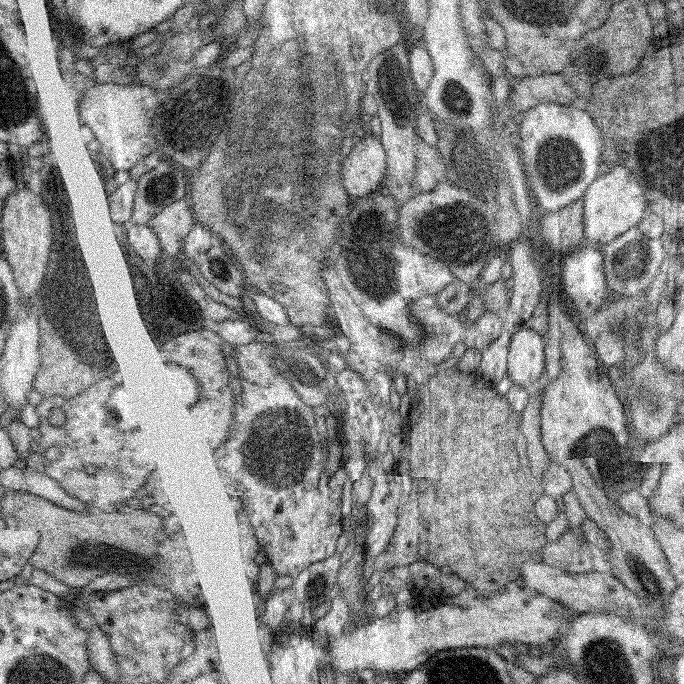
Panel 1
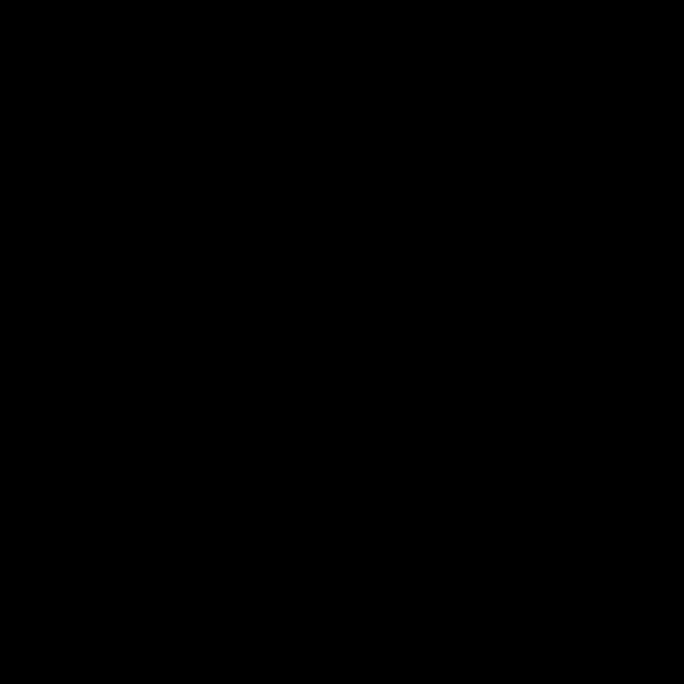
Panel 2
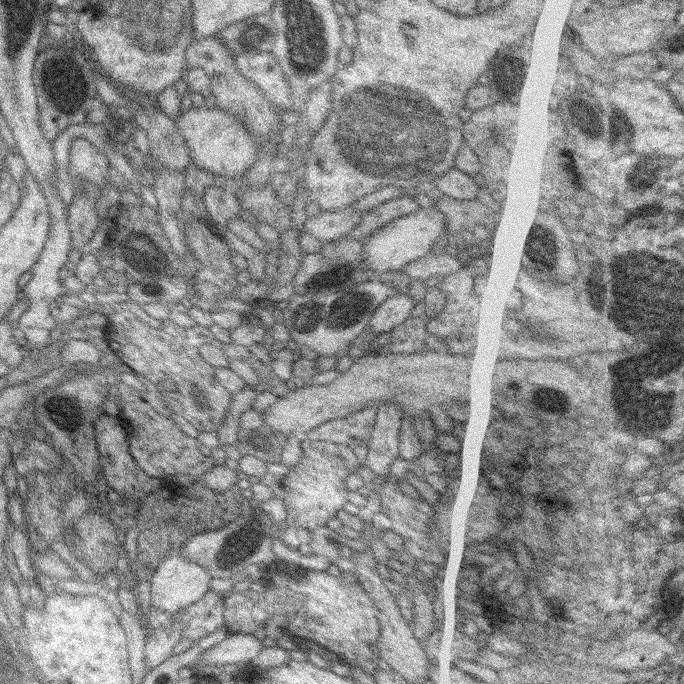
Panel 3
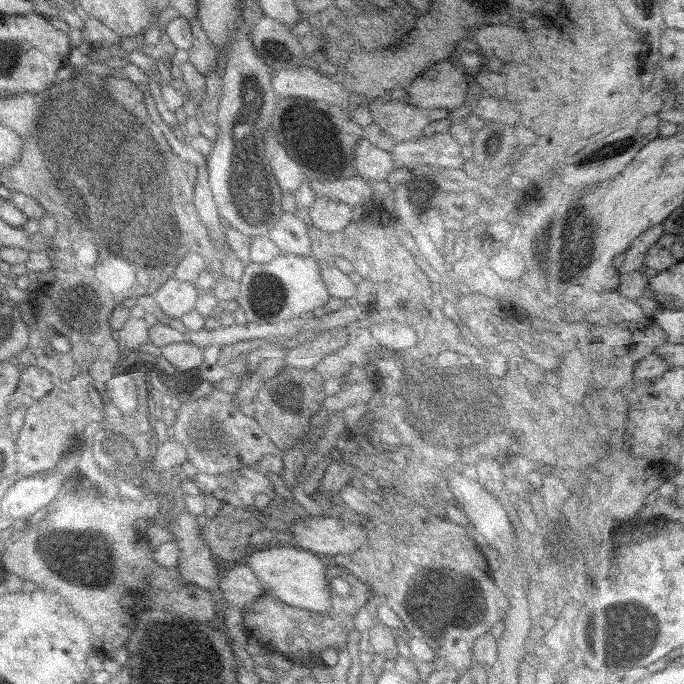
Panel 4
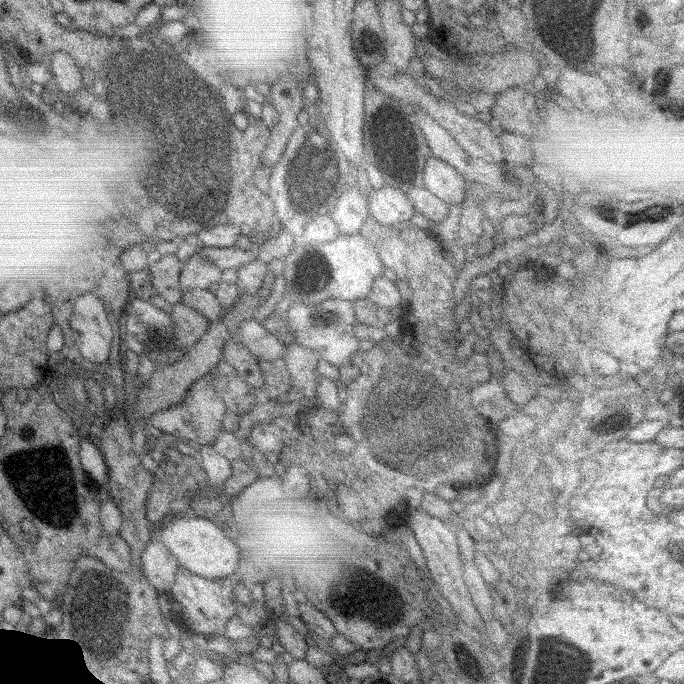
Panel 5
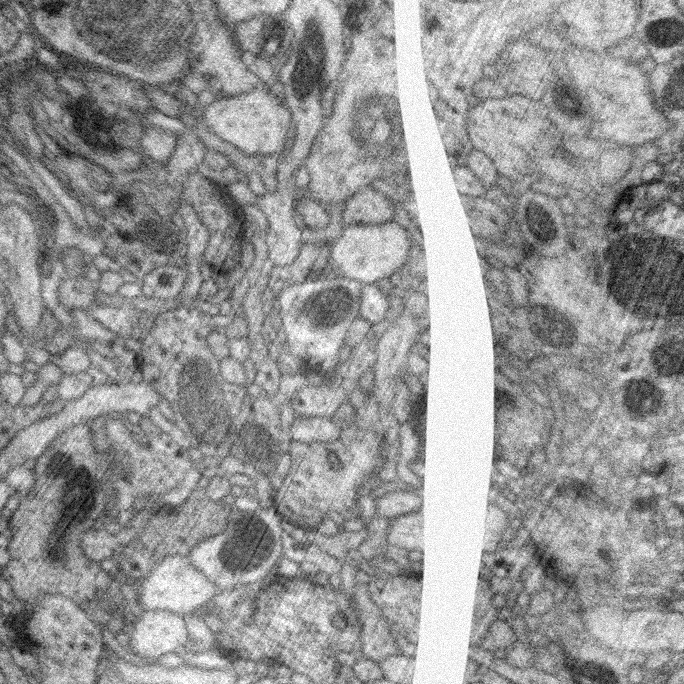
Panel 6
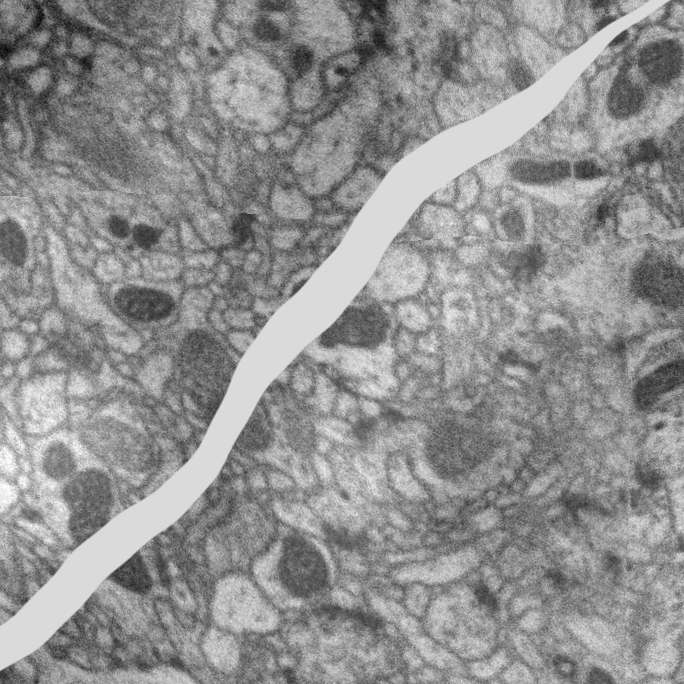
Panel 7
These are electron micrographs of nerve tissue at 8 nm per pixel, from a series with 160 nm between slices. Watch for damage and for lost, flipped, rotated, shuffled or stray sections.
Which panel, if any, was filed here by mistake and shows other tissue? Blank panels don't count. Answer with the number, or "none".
1

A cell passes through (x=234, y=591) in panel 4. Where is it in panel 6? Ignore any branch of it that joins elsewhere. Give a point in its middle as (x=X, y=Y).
(x=155, y=633)

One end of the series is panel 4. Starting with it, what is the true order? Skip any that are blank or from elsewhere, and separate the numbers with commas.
4, 5, 7, 6, 3

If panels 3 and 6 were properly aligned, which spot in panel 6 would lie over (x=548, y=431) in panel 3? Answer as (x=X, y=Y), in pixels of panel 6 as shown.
(x=574, y=428)

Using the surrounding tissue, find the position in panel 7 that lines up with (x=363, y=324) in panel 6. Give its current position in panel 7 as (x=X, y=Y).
(x=413, y=343)

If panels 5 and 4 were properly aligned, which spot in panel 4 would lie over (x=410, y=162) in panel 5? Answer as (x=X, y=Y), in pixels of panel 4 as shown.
(x=346, y=160)

